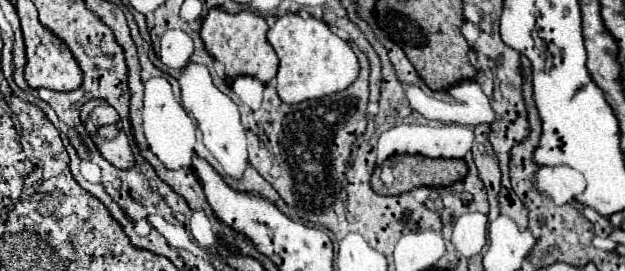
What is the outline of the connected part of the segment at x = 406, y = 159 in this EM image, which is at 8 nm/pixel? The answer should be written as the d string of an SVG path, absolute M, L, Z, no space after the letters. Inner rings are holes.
M420 154L392 156L388 160L388 164L394 174L392 186L384 186L384 182L380 180L382 168L376 168L372 174L372 180L370 180L372 190L382 196L404 194L418 186L446 188L446 186L462 180L468 172L468 166L464 160L446 160L446 158L432 160L432 158L426 158Z

